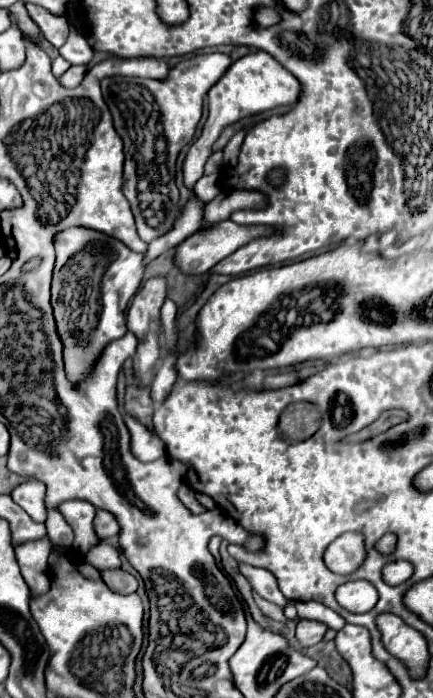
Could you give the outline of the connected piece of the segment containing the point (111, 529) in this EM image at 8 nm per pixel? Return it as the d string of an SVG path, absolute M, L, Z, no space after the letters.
M98 509L98 511L96 511L96 519L94 519L94 529L96 529L96 535L98 535L100 539L108 539L108 537L118 535L120 525L118 525L118 521L114 519L112 513L108 513L108 511L104 511L104 509Z

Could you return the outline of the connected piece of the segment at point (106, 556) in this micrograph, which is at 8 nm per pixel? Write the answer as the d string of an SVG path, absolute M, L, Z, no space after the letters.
M100 543L92 549L92 563L100 569L100 571L106 571L106 569L120 569L120 551L108 543Z

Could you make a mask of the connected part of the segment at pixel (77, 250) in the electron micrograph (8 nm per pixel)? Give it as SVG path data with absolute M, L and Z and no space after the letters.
M72 227L56 235L54 247L56 247L56 267L52 279L52 307L54 307L60 337L64 339L64 363L66 363L68 377L72 381L82 381L86 371L98 359L104 345L110 343L112 339L126 335L128 331L126 307L142 283L144 257L124 247L124 243L120 243L118 239L100 235L98 231L88 231L84 227Z

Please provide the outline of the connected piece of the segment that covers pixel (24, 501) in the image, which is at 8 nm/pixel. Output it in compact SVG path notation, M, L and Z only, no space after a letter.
M30 479L22 485L18 485L12 491L12 499L34 519L34 521L44 521L46 511L44 511L44 489L46 485L38 479Z

